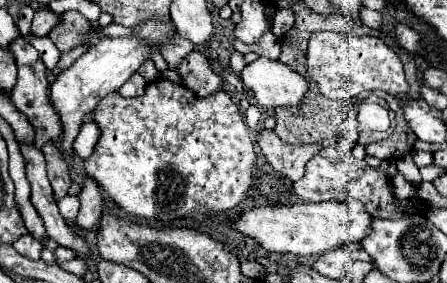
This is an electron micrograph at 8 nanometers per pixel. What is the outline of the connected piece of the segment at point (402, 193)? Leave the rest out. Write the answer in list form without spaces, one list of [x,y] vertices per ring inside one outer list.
[[[398,174],[398,176],[392,180],[392,186],[394,186],[394,194],[396,194],[396,198],[402,198],[402,200],[406,200],[408,194],[414,196],[414,194],[418,192],[414,186],[410,186],[410,184],[402,178],[402,174]]]

